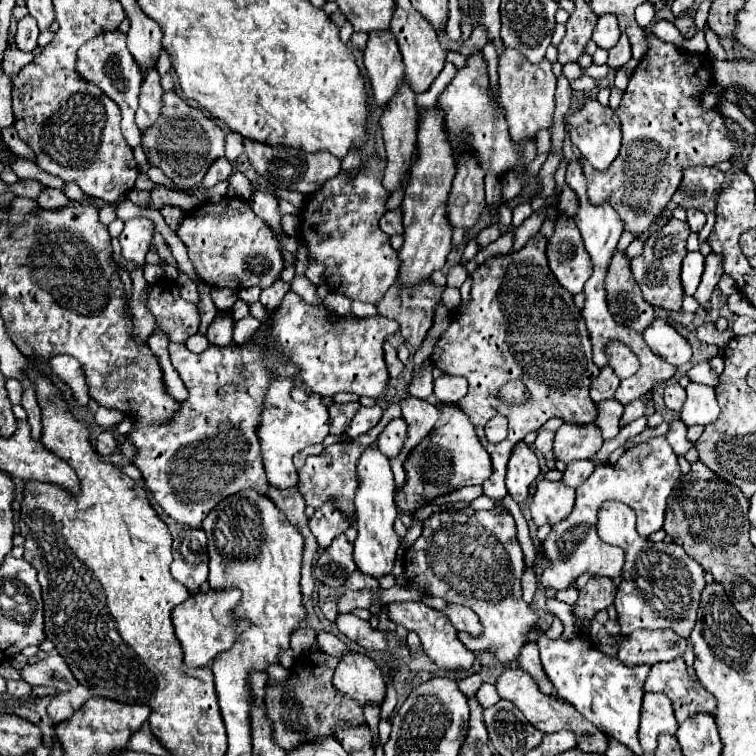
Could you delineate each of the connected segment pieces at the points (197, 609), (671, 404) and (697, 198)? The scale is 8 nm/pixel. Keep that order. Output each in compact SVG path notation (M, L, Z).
M227 588L223 592L199 592L197 596L189 596L187 602L179 604L171 618L173 618L173 626L175 626L175 634L181 642L183 648L183 662L189 668L203 668L209 666L217 654L229 650L239 636L245 632L241 630L239 620L235 618L235 608L241 602L241 592L237 588Z
M671 384L665 388L665 406L679 412L685 400L685 390L679 384Z
M715 166L687 168L687 172L683 172L683 184L679 186L679 192L675 192L675 202L685 210L697 208L709 214L715 210L719 192L723 188L723 178L725 174Z

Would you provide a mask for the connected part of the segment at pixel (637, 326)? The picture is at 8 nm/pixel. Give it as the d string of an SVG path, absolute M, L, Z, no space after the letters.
M615 252L605 284L611 314L615 314L619 324L627 324L633 330L643 332L655 322L655 310L643 300L639 286L631 276L629 258L625 254Z

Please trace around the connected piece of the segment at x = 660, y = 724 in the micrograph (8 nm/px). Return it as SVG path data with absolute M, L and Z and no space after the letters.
M645 694L641 708L641 726L639 726L639 742L643 752L655 752L657 736L661 732L675 734L679 728L671 700L663 694Z

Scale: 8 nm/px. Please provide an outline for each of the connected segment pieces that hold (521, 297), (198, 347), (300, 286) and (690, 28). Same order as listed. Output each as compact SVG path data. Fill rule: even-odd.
M537 234L537 236L533 236L521 250L517 250L517 252L513 252L513 254L505 254L505 256L499 254L499 256L487 258L487 260L473 272L471 300L469 300L467 304L457 306L455 312L451 312L451 324L447 326L447 330L443 332L443 336L437 340L435 350L433 350L433 358L431 358L431 364L433 364L435 368L439 368L441 372L445 372L445 374L459 374L459 376L465 376L465 378L469 380L469 392L467 392L467 396L465 396L463 400L457 402L457 408L469 416L469 420L471 420L471 424L475 426L475 432L477 432L483 448L491 454L491 462L493 462L493 470L495 470L495 472L493 472L493 476L487 480L487 484L483 484L483 494L489 496L489 498L493 498L493 500L501 500L501 498L507 494L507 488L505 488L507 462L509 462L509 458L511 458L511 454L513 454L513 448L515 448L529 432L539 430L549 418L561 418L561 420L567 422L567 424L579 424L579 426L595 424L597 414L599 414L599 412L597 412L597 404L595 404L595 402L591 400L591 396L589 396L591 382L593 382L593 378L599 376L599 368L595 366L595 362L593 362L593 358L591 358L591 336L589 336L589 330L587 330L585 320L583 320L583 316L581 316L581 310L579 310L579 308L575 306L575 302L573 302L573 294L567 292L563 286L559 286L559 282L555 280L555 276L553 276L553 272L551 272L551 268L549 268L549 264L547 264L545 246L547 246L547 238L543 238L541 234ZM513 380L521 380L521 382L525 384L525 388L527 388L527 392L529 392L529 400L527 400L527 402L523 402L523 404L507 404L507 402L503 402L503 400L499 398L501 386L505 386L507 382L513 382ZM497 414L503 414L503 416L509 420L509 436L507 436L507 440L503 440L503 442L499 442L499 444L491 444L491 442L487 442L487 438L485 438L485 434L483 434L483 428L485 428L485 424L487 424L493 416L497 416Z
M193 334L187 342L185 342L185 346L191 350L191 352L203 352L207 346L209 346L209 340L205 338L205 334Z
M295 274L295 278L291 283L291 290L311 305L322 304L321 299L316 294L316 289L317 286L311 283L305 276Z
M681 14L677 20L675 20L675 26L679 28L679 32L683 34L683 36L695 36L695 32L697 32L697 28L695 28L695 22L693 22L693 16L689 16L689 14Z

